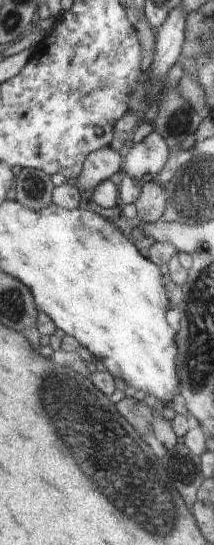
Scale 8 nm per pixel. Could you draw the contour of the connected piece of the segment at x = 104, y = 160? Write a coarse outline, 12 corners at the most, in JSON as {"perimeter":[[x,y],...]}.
{"perimeter":[[106,146],[86,158],[75,186],[90,195],[122,175],[121,154]]}

